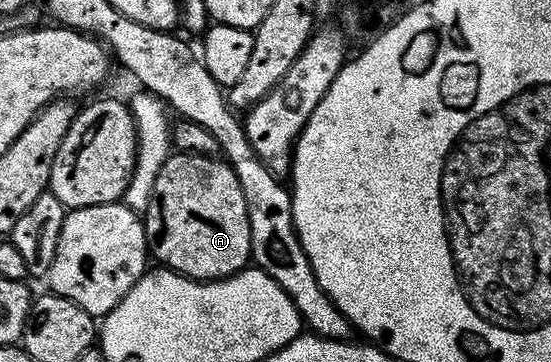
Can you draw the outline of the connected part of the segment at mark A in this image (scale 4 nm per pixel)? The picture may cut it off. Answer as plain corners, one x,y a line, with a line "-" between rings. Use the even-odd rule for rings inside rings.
177,151
169,155
162,171
158,171
158,179
154,179
154,191
148,200
148,208
143,210
142,220
151,260
159,263
165,269
173,269
175,273
181,273
184,277
192,277
196,281
218,281
221,277
229,277
231,273
240,272
249,264
252,244
250,243
250,219
246,211
246,195
242,195
238,175
232,170
232,166
219,156
204,156
198,153

